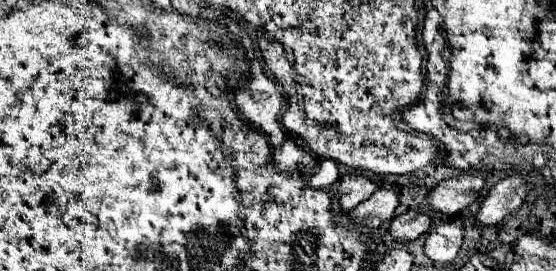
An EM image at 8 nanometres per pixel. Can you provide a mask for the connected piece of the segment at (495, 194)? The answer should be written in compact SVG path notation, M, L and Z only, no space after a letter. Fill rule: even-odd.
M512 174L500 180L484 198L480 210L476 212L476 226L496 226L504 216L520 208L528 188L520 174Z

